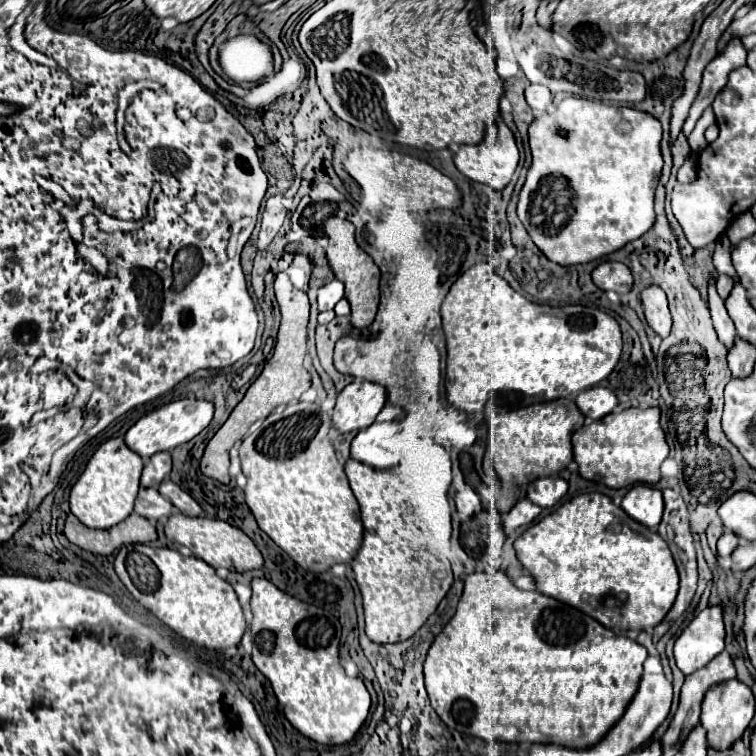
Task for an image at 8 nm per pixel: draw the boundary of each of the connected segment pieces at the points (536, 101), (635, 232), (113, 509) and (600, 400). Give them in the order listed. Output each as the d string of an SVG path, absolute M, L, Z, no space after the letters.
M531 84L525 90L525 98L527 98L527 102L533 110L541 110L547 104L551 104L551 92L545 86L539 86L539 84Z
M565 98L555 114L545 114L541 118L535 118L529 126L529 148L531 148L531 168L527 170L527 180L521 188L519 194L519 204L517 204L517 216L523 222L527 234L531 236L531 240L535 242L535 246L555 264L561 266L575 266L575 264L585 264L597 258L603 258L619 248L623 248L627 242L643 236L651 224L655 222L655 212L653 212L653 196L655 196L655 186L659 184L659 176L661 176L661 168L663 168L663 158L661 158L661 150L659 150L659 142L661 142L661 124L657 118L651 118L649 114L631 110L631 108L615 108L615 106L607 106L601 102L593 102L593 100L581 100L581 98Z
M111 438L99 446L99 450L89 460L85 472L73 484L69 494L71 512L89 528L111 528L123 522L133 512L135 494L139 492L139 474L143 470L143 460L139 454L129 450L123 438Z
M593 386L593 388L579 392L575 402L587 418L599 420L599 418L607 416L609 412L613 412L613 408L617 406L617 396L609 388Z

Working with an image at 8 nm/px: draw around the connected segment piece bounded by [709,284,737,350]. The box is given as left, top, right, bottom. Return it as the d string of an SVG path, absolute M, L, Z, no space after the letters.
M715 284L709 286L709 310L711 310L711 318L713 318L713 326L715 332L721 340L721 344L729 350L735 344L737 332L735 332L735 324L729 318L727 310L725 310L725 302L719 298L719 294L715 292Z

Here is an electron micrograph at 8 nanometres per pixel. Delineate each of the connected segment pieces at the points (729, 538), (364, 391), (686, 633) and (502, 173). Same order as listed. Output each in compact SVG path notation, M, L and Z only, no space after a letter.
M725 532L721 538L719 538L719 542L717 542L717 550L719 550L719 556L721 558L729 558L731 556L731 552L735 550L735 546L737 546L737 536L733 534L733 532Z
M373 382L347 384L333 408L333 426L341 434L361 430L373 424L375 416L385 404L385 390Z
M707 606L681 632L675 642L677 668L687 676L707 666L725 650L725 628L721 606Z
M491 120L487 124L485 140L481 144L463 144L463 146L459 146L459 152L453 156L453 162L459 168L459 172L465 174L467 178L471 178L475 182L489 184L495 190L503 190L509 184L509 180L511 180L511 176L517 168L519 150L517 150L513 132L507 128L507 124L503 120Z

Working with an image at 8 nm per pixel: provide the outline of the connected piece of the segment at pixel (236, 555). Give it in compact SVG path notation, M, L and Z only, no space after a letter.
M175 512L169 516L167 524L165 524L165 536L169 542L179 542L183 546L187 546L197 558L201 558L203 562L207 562L213 568L227 568L231 572L247 572L247 570L255 570L263 566L263 556L257 550L257 546L253 544L253 540L241 532L239 528L223 522L223 520L213 520L213 518L205 518L205 516L197 516L197 518L189 518L181 512Z

